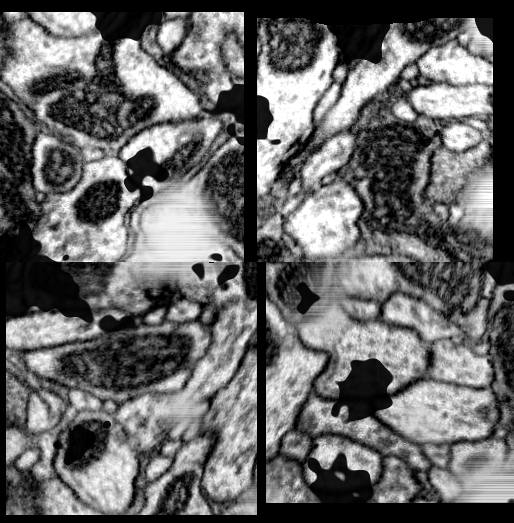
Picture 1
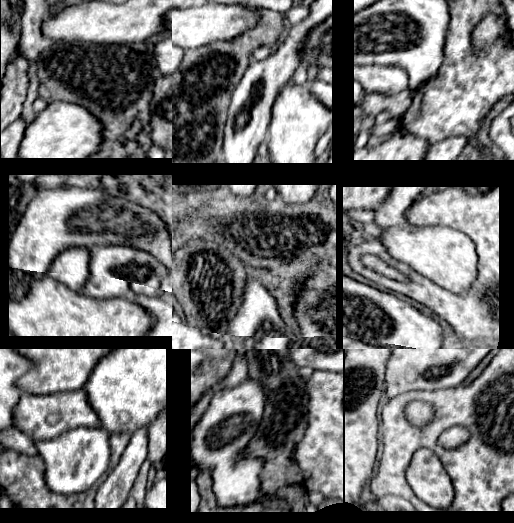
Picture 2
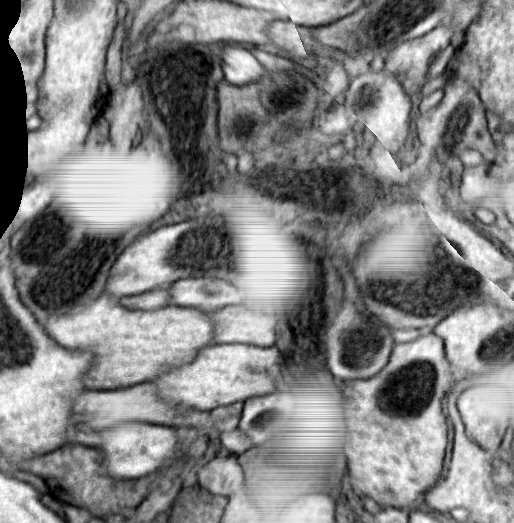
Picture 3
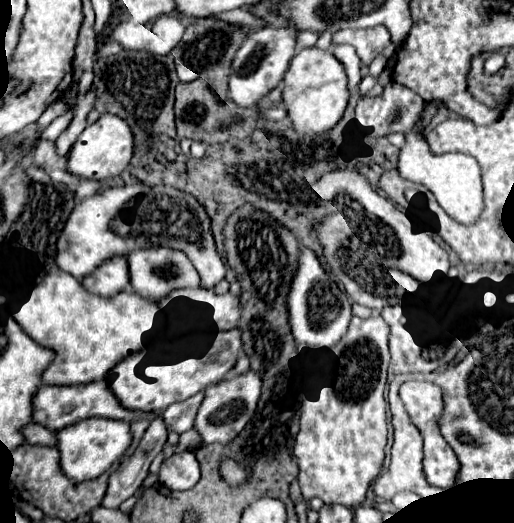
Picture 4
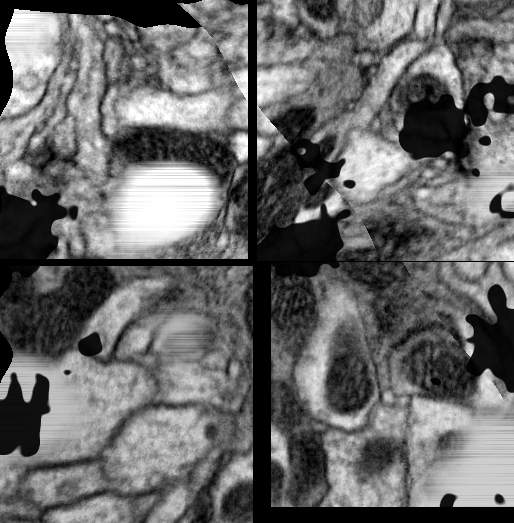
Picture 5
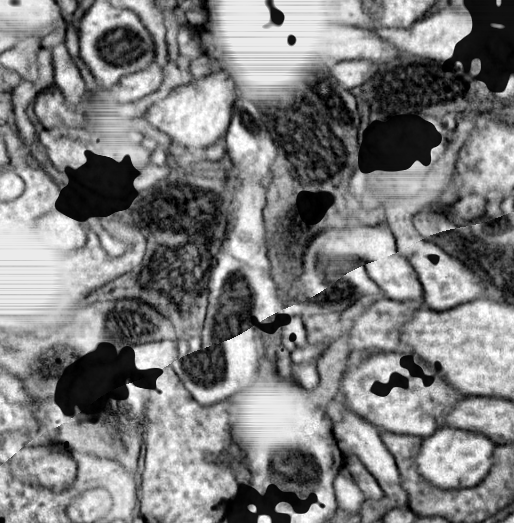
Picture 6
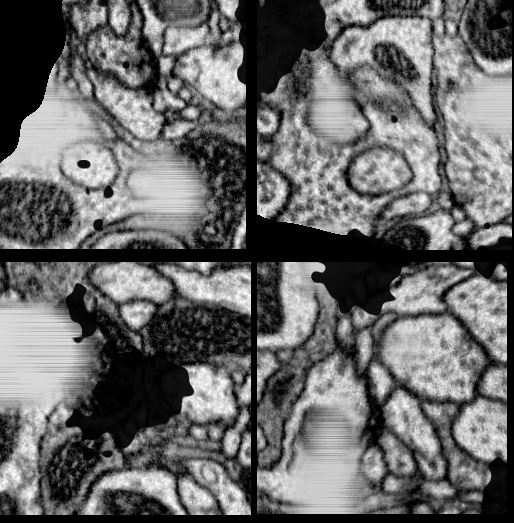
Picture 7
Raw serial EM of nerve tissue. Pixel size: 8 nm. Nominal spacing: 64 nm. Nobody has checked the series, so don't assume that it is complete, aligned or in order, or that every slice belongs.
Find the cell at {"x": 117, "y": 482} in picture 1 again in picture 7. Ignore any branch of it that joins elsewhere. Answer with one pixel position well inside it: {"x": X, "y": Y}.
{"x": 228, "y": 76}

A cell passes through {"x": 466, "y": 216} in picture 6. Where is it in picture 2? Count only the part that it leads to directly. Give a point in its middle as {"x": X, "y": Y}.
{"x": 8, "y": 141}

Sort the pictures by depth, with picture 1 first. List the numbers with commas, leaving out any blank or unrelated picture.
1, 3, 4, 2, 5, 7, 6

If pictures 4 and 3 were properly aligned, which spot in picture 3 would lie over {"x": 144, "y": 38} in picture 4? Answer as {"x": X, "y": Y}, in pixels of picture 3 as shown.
{"x": 181, "y": 26}

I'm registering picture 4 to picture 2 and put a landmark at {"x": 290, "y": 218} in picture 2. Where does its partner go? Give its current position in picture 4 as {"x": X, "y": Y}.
{"x": 311, "y": 136}

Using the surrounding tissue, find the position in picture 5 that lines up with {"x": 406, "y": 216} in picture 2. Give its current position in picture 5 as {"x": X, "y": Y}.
{"x": 502, "y": 225}

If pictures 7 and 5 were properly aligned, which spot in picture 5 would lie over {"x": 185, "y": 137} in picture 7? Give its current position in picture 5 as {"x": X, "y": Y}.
{"x": 422, "y": 218}

